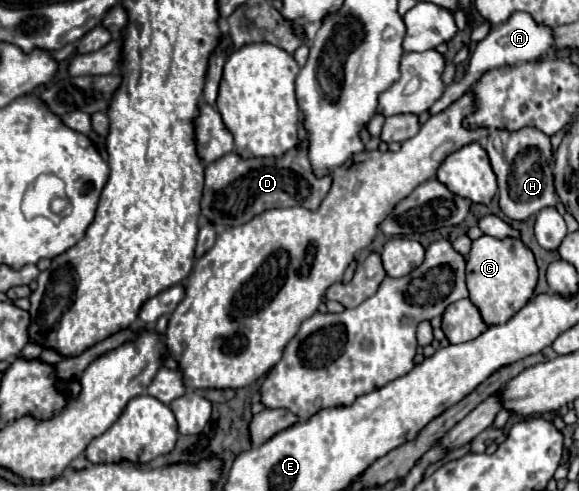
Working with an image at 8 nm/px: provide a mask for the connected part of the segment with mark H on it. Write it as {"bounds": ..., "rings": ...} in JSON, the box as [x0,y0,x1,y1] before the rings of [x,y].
{"bounds":[486,127,558,221],"rings":[[[532,127],[514,133],[490,131],[486,151],[498,179],[500,209],[506,217],[512,221],[526,221],[540,209],[556,205],[558,197],[554,189],[554,153],[550,137]]]}

